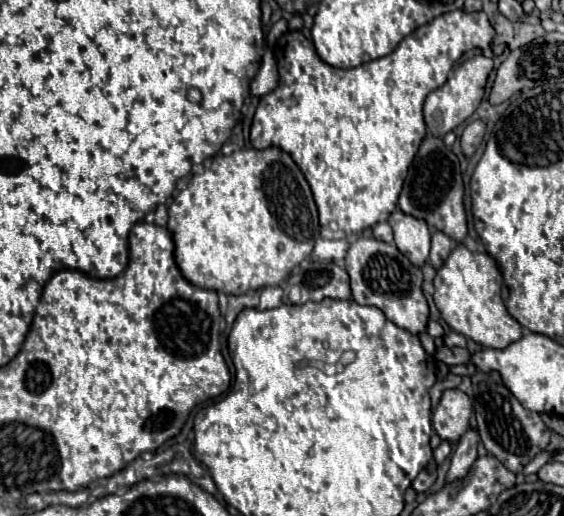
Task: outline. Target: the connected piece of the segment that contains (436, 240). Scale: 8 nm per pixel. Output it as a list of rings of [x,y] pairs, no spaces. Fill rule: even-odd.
[[[435,230],[431,234],[431,254],[429,254],[429,260],[431,260],[435,270],[437,270],[437,266],[441,266],[441,262],[445,262],[445,258],[449,256],[449,250],[453,250],[453,246],[455,246],[455,240],[449,238],[445,232]]]

